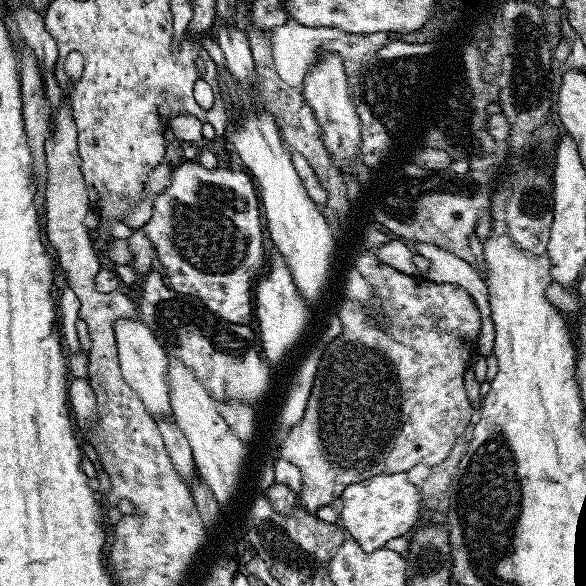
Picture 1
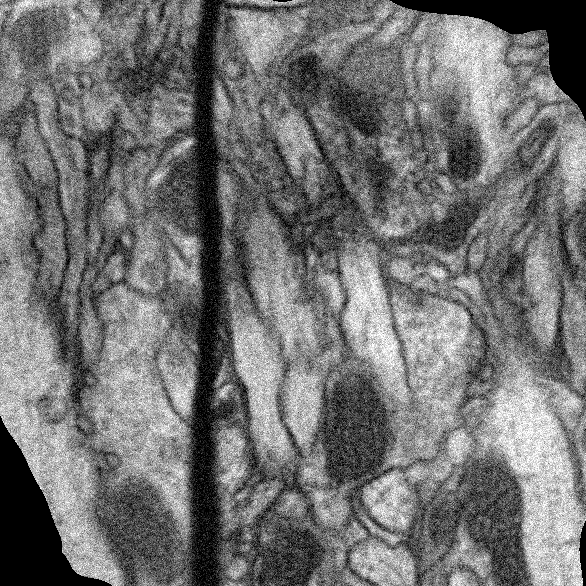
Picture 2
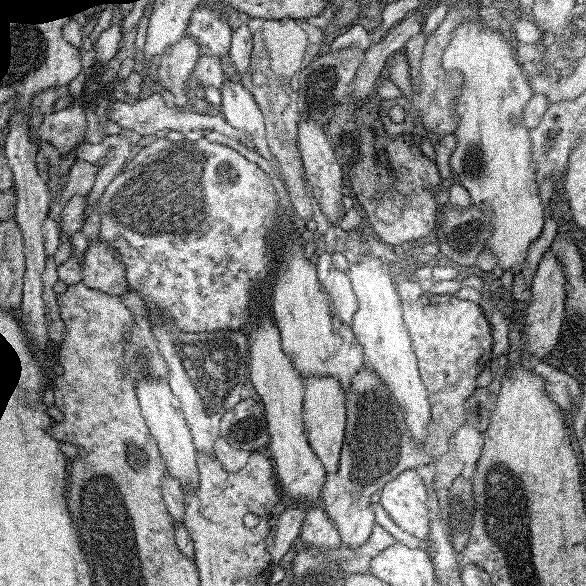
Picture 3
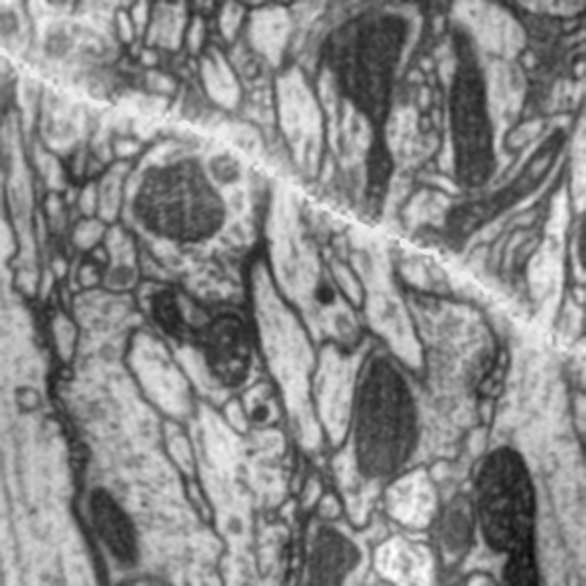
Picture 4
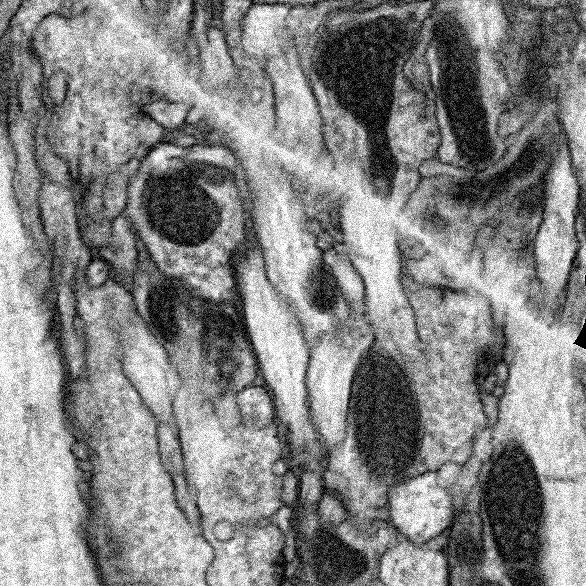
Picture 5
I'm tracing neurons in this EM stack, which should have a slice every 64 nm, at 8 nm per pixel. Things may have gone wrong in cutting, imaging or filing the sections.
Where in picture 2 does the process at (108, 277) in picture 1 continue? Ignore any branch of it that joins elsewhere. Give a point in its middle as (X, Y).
(117, 264)

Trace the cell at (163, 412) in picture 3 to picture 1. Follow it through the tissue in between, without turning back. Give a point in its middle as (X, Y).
(143, 363)

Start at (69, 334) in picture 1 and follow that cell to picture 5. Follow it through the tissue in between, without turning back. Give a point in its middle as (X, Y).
(66, 309)

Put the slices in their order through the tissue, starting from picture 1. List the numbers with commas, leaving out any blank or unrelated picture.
1, 5, 4, 2, 3

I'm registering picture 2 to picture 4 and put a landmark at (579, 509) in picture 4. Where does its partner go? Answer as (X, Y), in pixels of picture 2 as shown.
(566, 508)

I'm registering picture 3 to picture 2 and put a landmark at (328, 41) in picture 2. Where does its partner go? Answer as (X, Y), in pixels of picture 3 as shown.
(342, 49)

